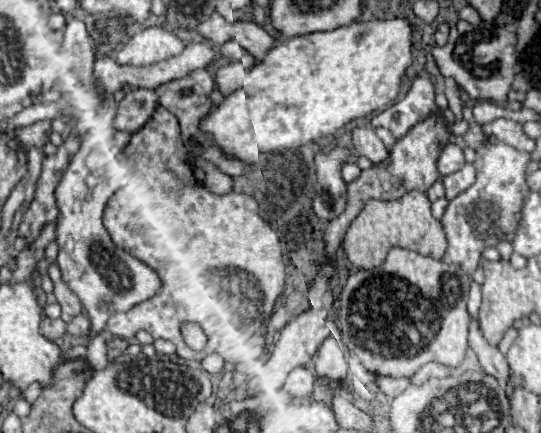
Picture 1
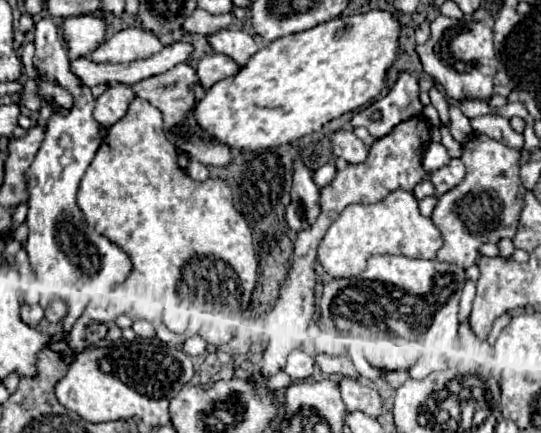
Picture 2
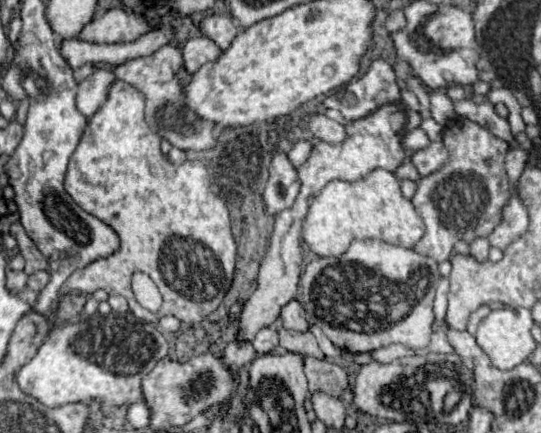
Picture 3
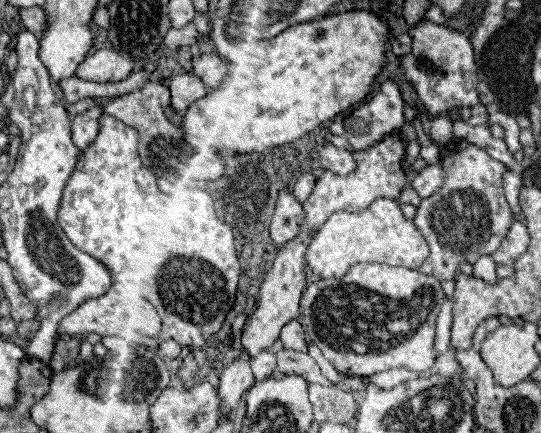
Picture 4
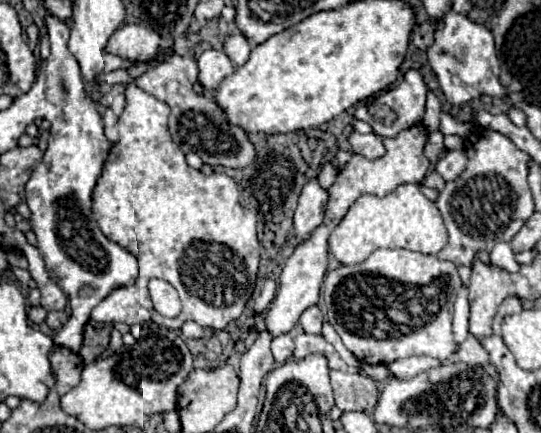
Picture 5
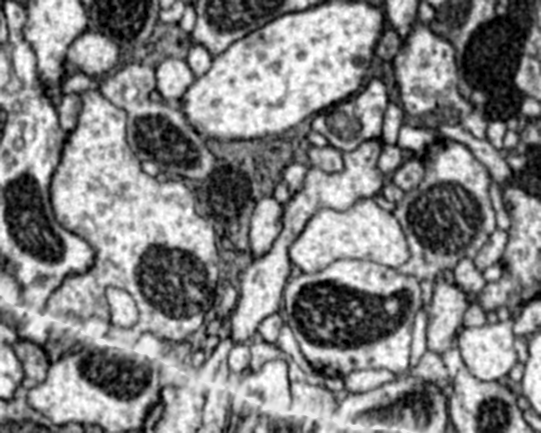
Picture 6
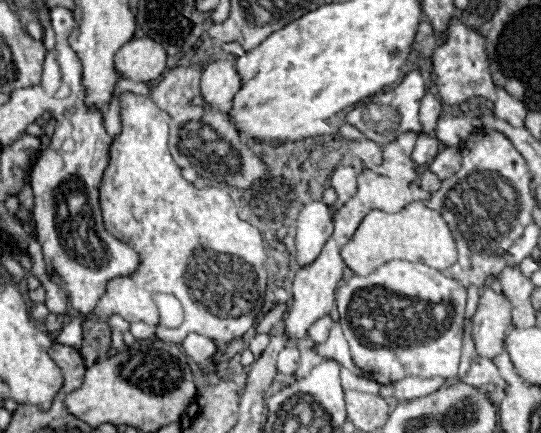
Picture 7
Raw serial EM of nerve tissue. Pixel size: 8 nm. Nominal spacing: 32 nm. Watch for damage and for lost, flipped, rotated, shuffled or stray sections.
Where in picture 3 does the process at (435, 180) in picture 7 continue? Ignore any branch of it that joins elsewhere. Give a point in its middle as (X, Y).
(407, 172)

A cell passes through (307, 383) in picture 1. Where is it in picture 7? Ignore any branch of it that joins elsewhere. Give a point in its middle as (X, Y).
(288, 362)

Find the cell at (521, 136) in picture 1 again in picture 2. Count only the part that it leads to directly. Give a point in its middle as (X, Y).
(499, 128)

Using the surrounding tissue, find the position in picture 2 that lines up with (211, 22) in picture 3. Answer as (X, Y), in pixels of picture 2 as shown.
(227, 39)

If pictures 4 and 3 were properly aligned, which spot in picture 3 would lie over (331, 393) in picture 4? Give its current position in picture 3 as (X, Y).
(327, 367)

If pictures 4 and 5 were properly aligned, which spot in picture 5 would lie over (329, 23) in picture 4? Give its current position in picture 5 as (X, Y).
(349, 14)

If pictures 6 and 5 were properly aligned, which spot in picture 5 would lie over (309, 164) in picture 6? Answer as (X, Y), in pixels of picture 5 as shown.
(353, 151)

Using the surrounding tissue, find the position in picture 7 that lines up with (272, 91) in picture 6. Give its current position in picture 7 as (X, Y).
(306, 84)

